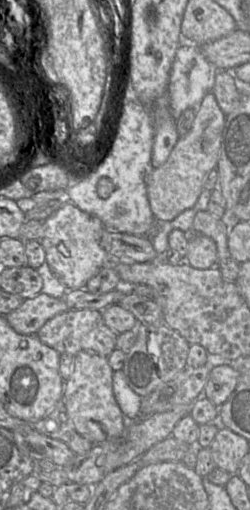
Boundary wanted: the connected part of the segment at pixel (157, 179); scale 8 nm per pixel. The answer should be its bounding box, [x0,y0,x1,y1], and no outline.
[145,92,226,222]

